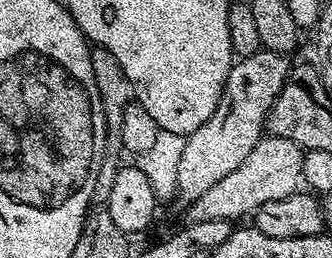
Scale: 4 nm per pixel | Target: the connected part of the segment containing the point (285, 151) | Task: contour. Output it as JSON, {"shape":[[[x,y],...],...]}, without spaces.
{"shape":[[[263,136],[261,141],[256,143],[256,147],[252,147],[252,152],[248,154],[248,159],[244,159],[244,163],[240,163],[240,167],[236,167],[236,171],[232,171],[224,179],[220,179],[220,183],[216,183],[206,192],[200,195],[200,199],[189,202],[185,206],[186,218],[189,223],[209,223],[212,219],[224,219],[231,223],[237,222],[237,217],[253,214],[254,210],[259,209],[264,203],[272,203],[272,199],[284,199],[288,195],[299,192],[302,185],[302,155],[303,148],[297,145],[292,139],[284,139],[283,137]]]}

